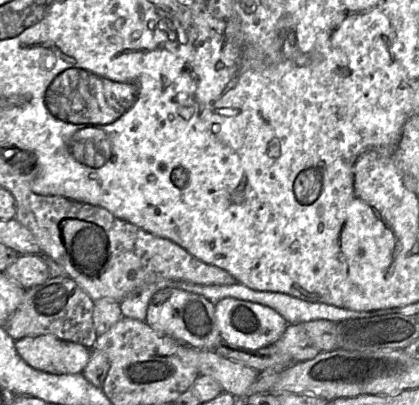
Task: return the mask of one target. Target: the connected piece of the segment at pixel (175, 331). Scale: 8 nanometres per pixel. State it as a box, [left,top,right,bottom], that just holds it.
[145,287,223,351]

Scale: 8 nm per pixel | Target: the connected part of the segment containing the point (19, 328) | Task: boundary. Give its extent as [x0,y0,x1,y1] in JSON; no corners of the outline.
[2,277,98,349]

